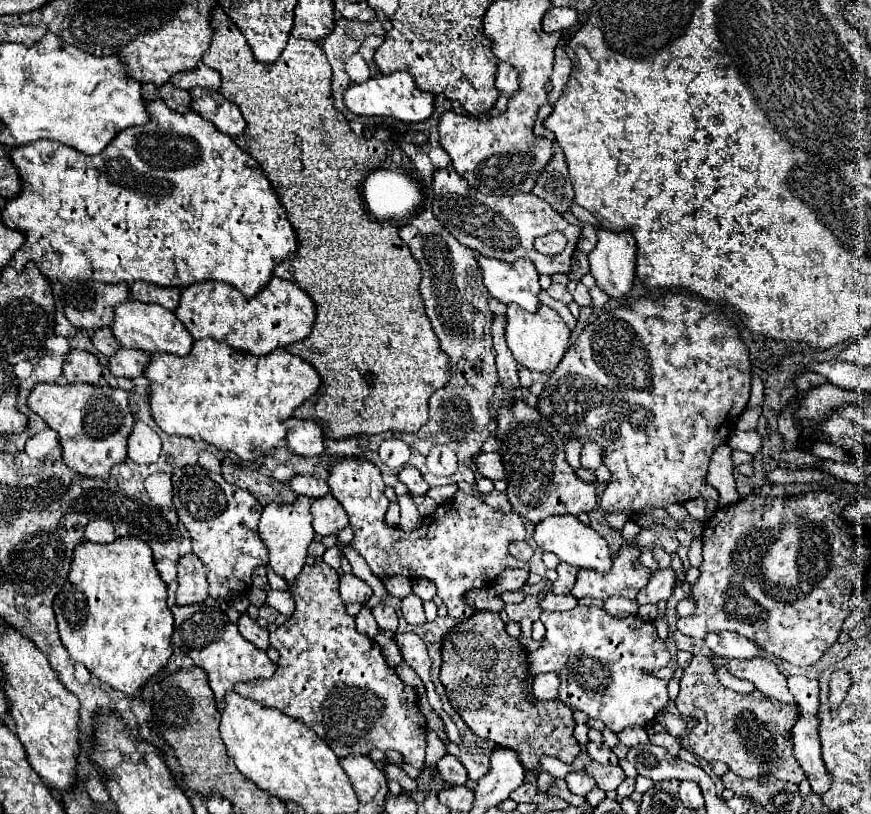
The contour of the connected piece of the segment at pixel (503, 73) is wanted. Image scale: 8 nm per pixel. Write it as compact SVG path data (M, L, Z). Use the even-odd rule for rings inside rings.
M499 62L495 86L503 94L509 94L509 96L515 94L519 90L519 74L517 74L517 70L507 62Z

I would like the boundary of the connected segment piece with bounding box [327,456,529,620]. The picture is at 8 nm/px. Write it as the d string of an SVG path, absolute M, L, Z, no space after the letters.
M355 456L333 460L327 484L349 516L349 524L355 532L351 546L365 558L373 574L379 578L401 574L407 578L431 580L449 616L455 620L465 620L475 612L463 602L465 592L491 586L505 568L529 570L529 562L521 562L509 554L509 544L513 540L525 540L523 518L515 512L497 512L481 498L457 490L455 496L427 516L417 530L405 532L385 524L385 512L389 508L385 482L379 468L369 460Z

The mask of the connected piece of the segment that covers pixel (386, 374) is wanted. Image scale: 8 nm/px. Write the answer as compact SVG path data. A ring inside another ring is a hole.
M217 4L213 8L213 14L211 14L211 28L213 28L213 38L211 38L211 44L209 44L207 52L203 54L201 62L211 66L211 68L215 68L221 74L221 88L219 88L219 92L227 100L231 100L233 104L239 106L239 110L241 110L241 114L243 114L243 118L247 122L247 130L241 136L235 136L233 140L235 140L235 144L241 150L245 150L249 156L253 156L259 162L259 166L263 168L267 180L271 182L273 190L277 192L279 200L283 202L283 208L285 208L289 220L295 226L295 234L297 234L297 242L299 242L297 244L297 252L295 252L295 256L287 258L283 264L275 266L273 276L297 282L297 286L303 288L311 296L311 300L315 302L315 308L317 308L317 318L315 318L311 334L305 340L289 344L285 350L295 354L295 356L299 356L301 360L309 362L319 372L323 388L319 390L313 406L299 406L293 416L317 422L323 428L323 436L325 438L333 438L333 440L341 440L341 438L349 438L349 436L359 436L359 434L373 436L373 434L381 434L381 432L387 432L387 430L391 430L391 432L417 432L419 426L423 426L427 422L427 400L429 400L429 394L433 394L439 386L447 384L447 356L439 350L439 342L435 338L435 332L431 330L431 322L427 322L427 314L423 310L423 302L421 302L419 292L417 292L421 270L419 270L419 264L411 258L409 246L405 242L401 242L401 238L397 236L397 228L395 226L391 226L389 222L375 222L375 218L371 218L371 214L367 214L367 210L363 206L363 198L361 198L359 188L361 188L363 180L367 178L367 174L383 164L383 160L387 156L385 144L381 140L375 140L375 138L367 140L363 136L357 136L349 128L347 118L339 110L335 110L333 100L331 100L331 66L329 66L329 62L327 62L327 58L325 58L325 54L323 54L323 50L321 50L321 46L317 42L289 36L287 48L277 58L277 62L261 64L261 62L257 62L253 58L253 54L251 54L251 50L247 46L247 40L243 38L243 34L239 34L239 28L227 18L227 14Z

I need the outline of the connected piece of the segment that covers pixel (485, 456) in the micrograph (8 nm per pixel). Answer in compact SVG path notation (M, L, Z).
M481 452L481 454L477 454L477 458L473 462L475 462L475 468L481 476L491 478L491 480L503 480L505 478L505 470L503 470L501 458L497 452Z

